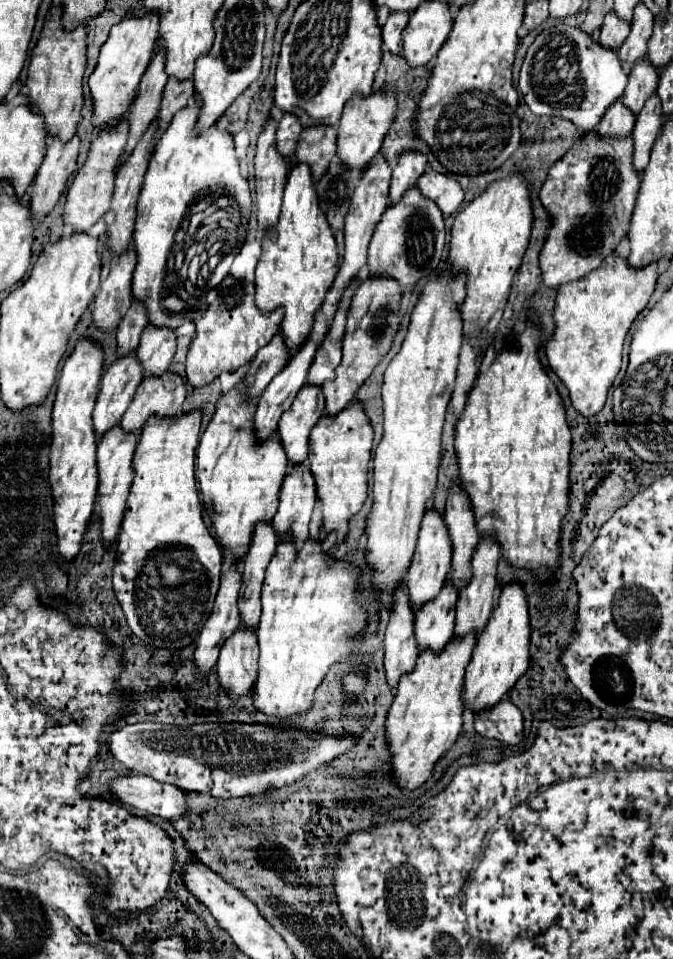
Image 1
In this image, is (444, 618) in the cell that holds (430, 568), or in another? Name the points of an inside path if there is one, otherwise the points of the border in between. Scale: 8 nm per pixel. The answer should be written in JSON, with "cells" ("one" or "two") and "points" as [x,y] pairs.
{"cells":"two","points":[[415,612],[429,601],[433,601],[447,582]]}

